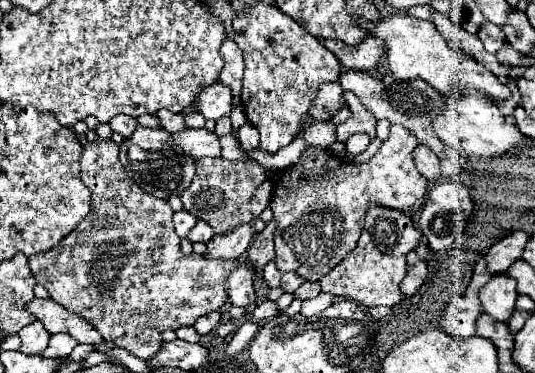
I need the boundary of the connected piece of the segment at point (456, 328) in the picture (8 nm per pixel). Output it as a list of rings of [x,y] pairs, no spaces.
[[[481,258],[475,264],[467,290],[463,294],[457,294],[455,300],[451,300],[451,304],[439,318],[437,328],[445,330],[453,338],[471,338],[475,334],[475,322],[477,322],[479,314],[483,312],[481,302],[479,302],[479,290],[489,278],[491,278],[491,274],[487,272],[485,260]]]

